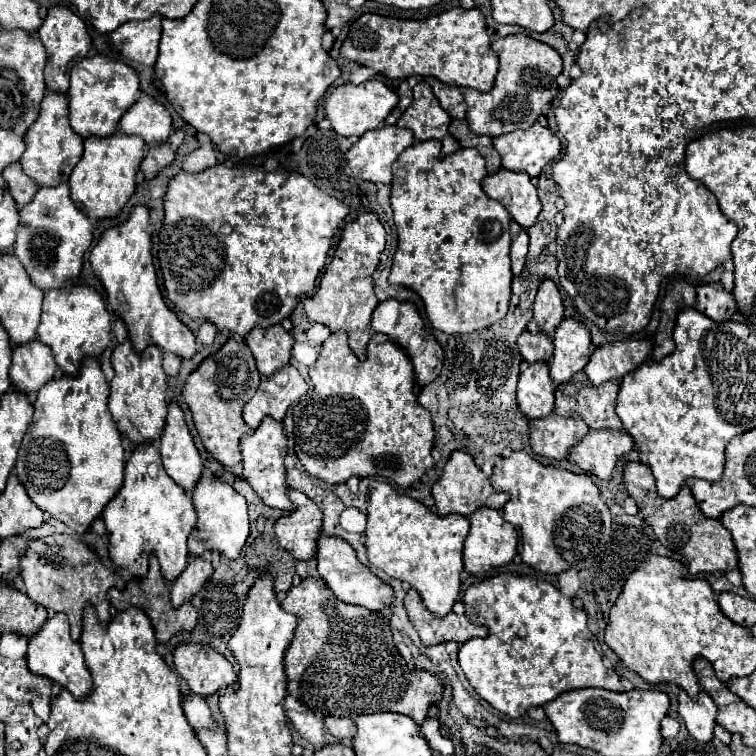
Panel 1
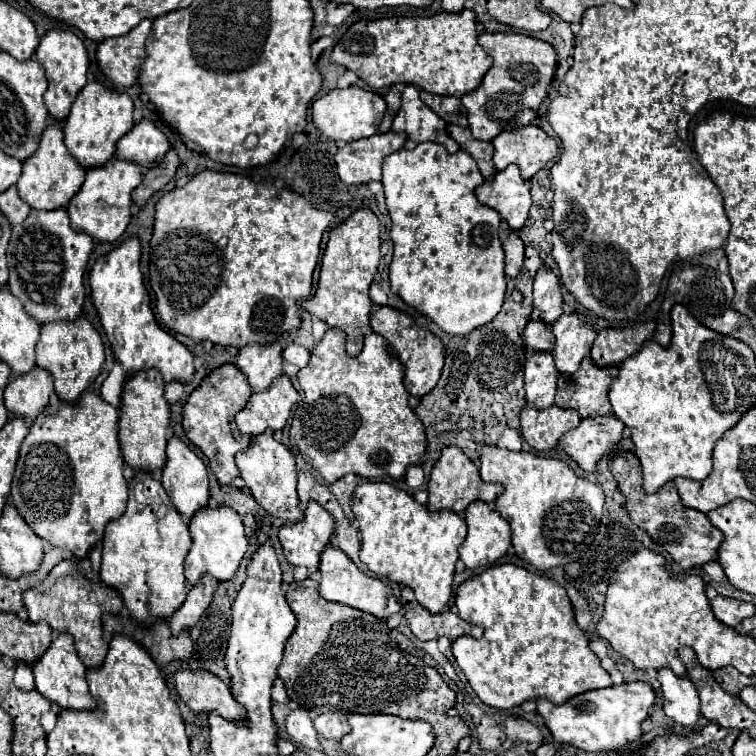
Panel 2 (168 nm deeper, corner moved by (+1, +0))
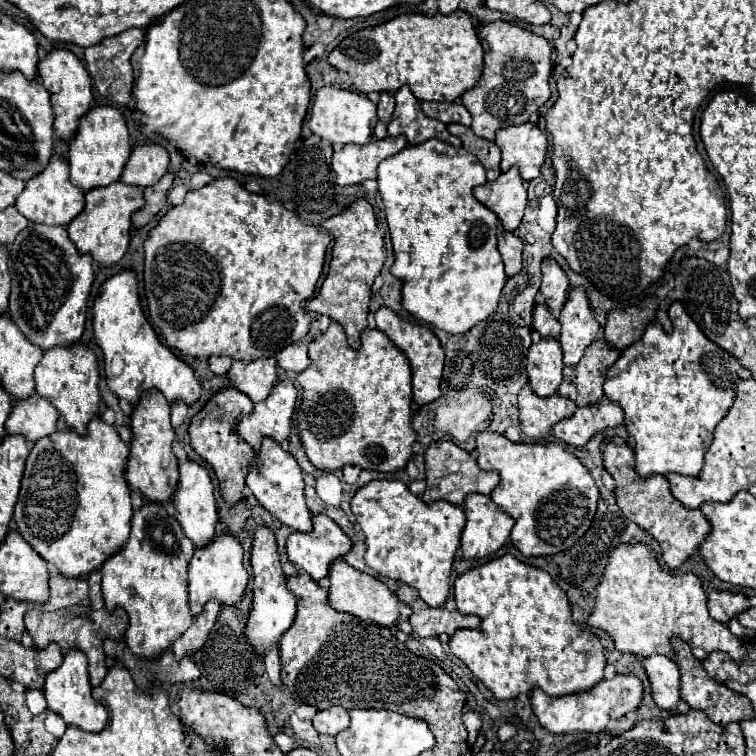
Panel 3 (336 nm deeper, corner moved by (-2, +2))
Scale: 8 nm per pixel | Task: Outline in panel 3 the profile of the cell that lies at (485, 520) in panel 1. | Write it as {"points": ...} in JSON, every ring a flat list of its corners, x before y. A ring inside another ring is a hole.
{"points":[[482,493,468,495,462,509,466,513,466,525,460,537,462,557,484,559,494,555,506,543,514,519]]}

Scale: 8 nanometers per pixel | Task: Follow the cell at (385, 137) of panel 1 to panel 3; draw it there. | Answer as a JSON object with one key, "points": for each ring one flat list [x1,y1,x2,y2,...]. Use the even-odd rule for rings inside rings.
{"points":[[386,137,380,141,370,141,362,147,358,145,344,145,340,151,332,155,332,169,336,173,336,183,344,185,358,185,366,179,376,179,376,167,382,159,396,155,408,145,406,137]]}

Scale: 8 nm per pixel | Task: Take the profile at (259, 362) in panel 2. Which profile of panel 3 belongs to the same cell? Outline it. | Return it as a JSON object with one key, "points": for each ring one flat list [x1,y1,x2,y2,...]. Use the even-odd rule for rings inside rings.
{"points":[[256,359,254,363,232,363,228,371,230,385,252,399,252,403,264,401,278,379,276,359]]}

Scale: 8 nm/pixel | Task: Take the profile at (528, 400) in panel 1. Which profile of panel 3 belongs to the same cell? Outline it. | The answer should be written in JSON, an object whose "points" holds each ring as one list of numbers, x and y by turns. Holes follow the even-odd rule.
{"points":[[540,339,528,351,528,379,538,397,550,397,556,393,562,381,562,347,556,339]]}

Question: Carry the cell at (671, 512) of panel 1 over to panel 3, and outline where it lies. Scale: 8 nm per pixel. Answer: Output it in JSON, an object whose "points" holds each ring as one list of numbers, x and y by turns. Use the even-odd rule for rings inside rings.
{"points":[[608,441,602,451,604,467,616,481,616,503,622,513,642,529,646,529,662,547,662,559,670,569,676,569,710,533,710,525,700,509,688,509,670,493,670,485,664,475,652,475,648,479,640,479,634,471,634,451,622,441]]}

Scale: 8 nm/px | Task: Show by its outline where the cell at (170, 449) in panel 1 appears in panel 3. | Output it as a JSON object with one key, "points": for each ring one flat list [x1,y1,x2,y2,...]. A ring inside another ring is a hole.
{"points":[[192,461,180,463,180,481,178,481,176,495,172,499,172,507,174,507,174,519,182,525,182,531,196,547,206,547,206,543,214,539,218,513,216,513,216,503,214,503,214,485,204,467]]}

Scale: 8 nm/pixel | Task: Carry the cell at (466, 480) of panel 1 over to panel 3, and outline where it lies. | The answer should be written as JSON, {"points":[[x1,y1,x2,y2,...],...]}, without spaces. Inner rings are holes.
{"points":[[440,439,434,441,428,449,426,449,426,491,422,495,424,503,434,503,438,499,444,499,452,505,462,505,466,495,470,493,484,493,490,495,490,491,498,485,498,473,496,471,484,471,478,467,476,459,460,449,458,445,454,445,448,439]]}

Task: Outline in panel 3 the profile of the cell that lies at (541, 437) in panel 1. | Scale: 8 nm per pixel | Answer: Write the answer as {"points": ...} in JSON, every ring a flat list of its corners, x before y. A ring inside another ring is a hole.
{"points":[[524,385,518,393,518,411,520,429,532,439,540,439,552,431,554,423,574,415,576,405,558,393,538,397,530,385]]}

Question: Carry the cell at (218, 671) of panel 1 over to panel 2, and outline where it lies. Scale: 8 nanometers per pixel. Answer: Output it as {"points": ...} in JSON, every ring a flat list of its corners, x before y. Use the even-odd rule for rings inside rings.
{"points":[[181,667,173,675,179,697,189,705,191,711,219,711,229,721,245,717,243,707,233,699,229,685,207,669,191,671]]}

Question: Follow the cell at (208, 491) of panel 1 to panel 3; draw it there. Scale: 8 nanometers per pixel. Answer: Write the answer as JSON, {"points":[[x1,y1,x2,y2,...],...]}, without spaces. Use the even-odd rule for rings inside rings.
{"points":[[228,531,220,537,214,537,214,543,196,549,190,569,188,569,188,591,190,591,190,613,196,617,208,601,216,601,222,607,238,607,244,599,244,591,248,585,248,573,242,565,242,545]]}

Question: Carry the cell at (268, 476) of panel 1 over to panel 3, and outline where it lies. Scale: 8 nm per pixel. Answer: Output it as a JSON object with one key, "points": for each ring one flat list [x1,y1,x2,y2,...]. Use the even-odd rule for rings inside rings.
{"points":[[272,439,262,441,262,449,256,453,256,473,248,473,246,485,250,487,254,497,260,501,260,505,268,509,284,525,302,533,308,533,312,529,312,515,304,501,302,469,298,467,296,459]]}

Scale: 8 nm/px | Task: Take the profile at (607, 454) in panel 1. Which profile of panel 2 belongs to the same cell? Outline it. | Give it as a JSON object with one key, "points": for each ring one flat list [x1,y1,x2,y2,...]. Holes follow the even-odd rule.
{"points":[[587,417,581,425,567,431,559,439,559,447,579,465,585,473,595,473,597,463,621,439,625,425,617,417]]}

